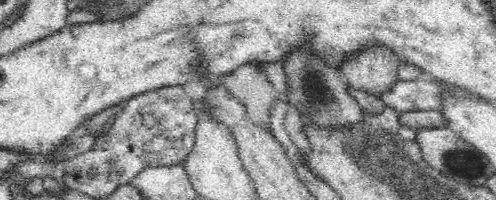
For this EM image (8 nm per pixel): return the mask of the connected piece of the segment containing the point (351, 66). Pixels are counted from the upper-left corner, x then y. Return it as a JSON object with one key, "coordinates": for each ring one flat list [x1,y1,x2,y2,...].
{"coordinates":[[377,43,347,55,339,69,350,86,380,98,380,94,388,91,398,80,399,63,399,57,393,49,383,45,383,43]]}

